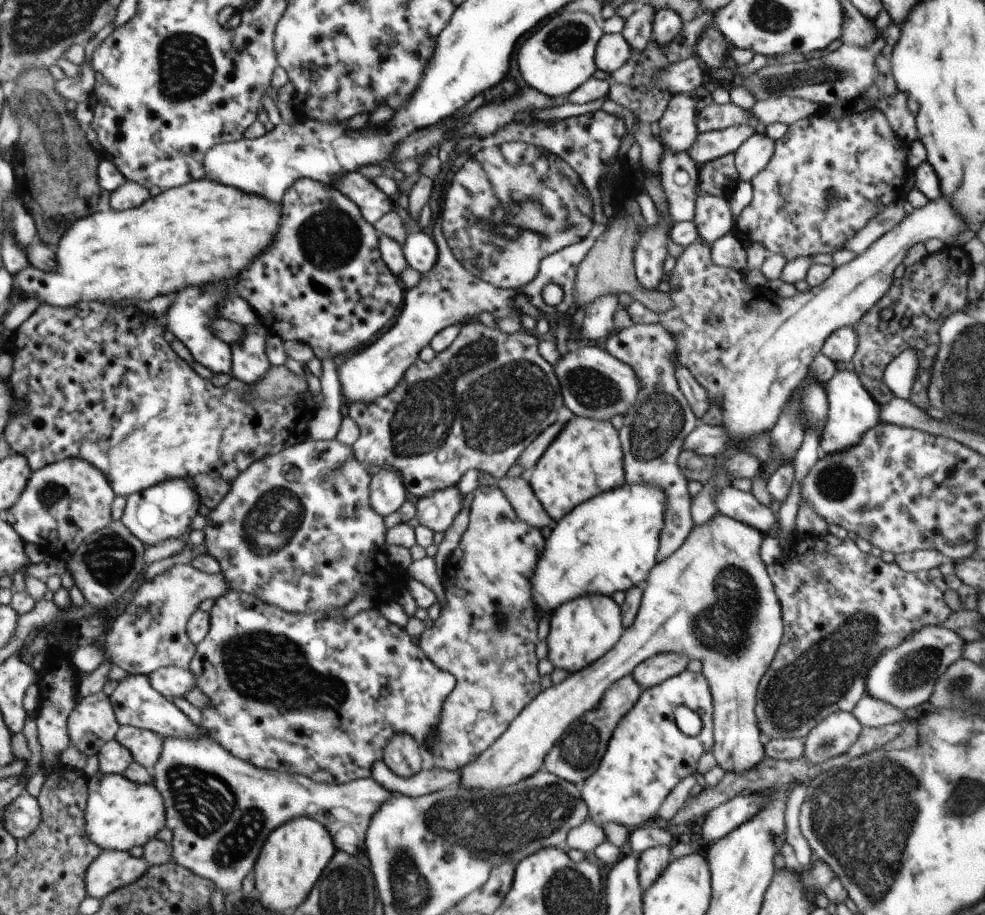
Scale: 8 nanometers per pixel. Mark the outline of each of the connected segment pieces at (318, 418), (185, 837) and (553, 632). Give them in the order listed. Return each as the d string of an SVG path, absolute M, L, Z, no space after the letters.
M323 360L325 373L323 390L326 400L322 408L317 409L317 414L308 425L308 433L312 434L314 441L331 441L338 438L342 430L344 414L342 408L346 403L344 386L336 360Z
M209 734L202 738L166 737L163 758L154 775L160 792L167 798L168 827L175 834L175 861L191 868L201 877L213 880L226 894L240 892L244 888L244 880L254 870L268 836L278 826L290 822L296 816L312 816L322 824L328 824L328 828L332 828L332 836L336 836L336 846L340 850L346 850L350 854L366 850L366 830L370 830L371 823L383 804L395 795L379 781L372 780L371 776L348 784L330 784L329 781L312 780L312 777L302 774L258 768L252 762L234 756L231 750L224 748L223 744Z
M601 594L592 596L580 596L579 599L571 600L563 604L558 611L552 615L550 620L550 634L548 634L548 648L550 648L550 662L556 668L568 670L568 656L570 656L570 670L568 674L582 671L584 666L590 662L602 659L616 646L622 634L622 618L620 618L620 606Z

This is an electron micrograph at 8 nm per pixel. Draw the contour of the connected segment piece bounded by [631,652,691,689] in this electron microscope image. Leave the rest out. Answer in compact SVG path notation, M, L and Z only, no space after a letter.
M660 652L659 655L651 656L650 659L639 663L631 675L643 689L652 688L667 678L682 672L690 660L686 654L682 656L676 652Z

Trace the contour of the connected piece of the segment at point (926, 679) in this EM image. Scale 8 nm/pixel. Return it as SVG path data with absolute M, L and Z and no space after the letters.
M942 625L926 626L908 636L900 646L884 650L880 658L868 670L864 688L870 698L882 700L892 704L898 710L916 708L931 700L935 694L936 683L948 671L948 664L952 667L958 663L958 658L964 654L966 642L956 634L956 631L943 628Z

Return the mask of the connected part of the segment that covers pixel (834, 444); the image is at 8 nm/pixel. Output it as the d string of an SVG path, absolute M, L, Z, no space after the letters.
M853 368L848 370L837 370L836 374L826 383L826 389L830 395L830 415L824 432L820 434L819 445L826 456L840 454L852 446L856 446L862 436L874 426L881 423L881 405L862 386L860 378L856 376Z

